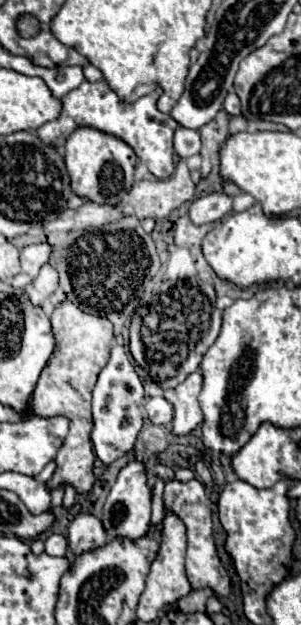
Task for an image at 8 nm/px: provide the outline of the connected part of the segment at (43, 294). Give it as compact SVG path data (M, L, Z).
M45 264L41 268L39 276L29 286L25 286L25 292L29 294L29 298L35 306L41 306L57 290L57 286L59 286L57 270L51 264Z

